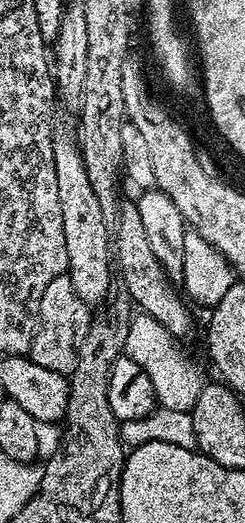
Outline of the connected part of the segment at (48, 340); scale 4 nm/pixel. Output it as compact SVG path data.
M67 273L50 280L46 292L42 292L40 320L27 357L31 358L34 364L42 364L42 368L50 368L50 372L71 375L76 366L76 348L80 345L81 337L88 333L90 325L88 310L90 310L89 303L81 300L78 292L74 292L74 284L68 279Z

